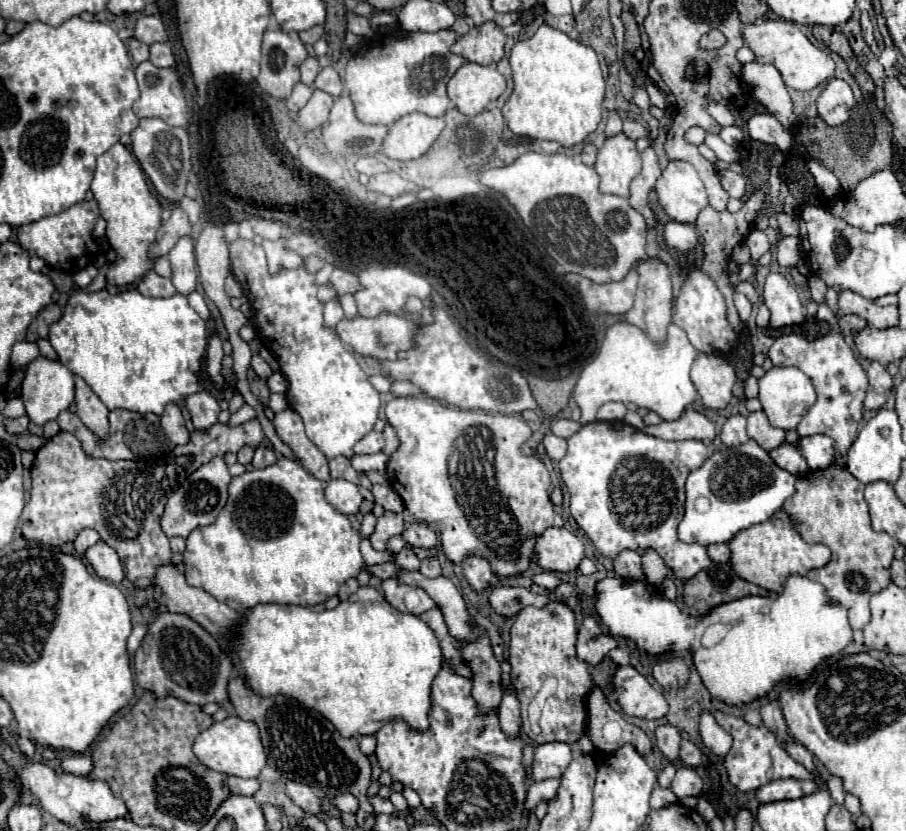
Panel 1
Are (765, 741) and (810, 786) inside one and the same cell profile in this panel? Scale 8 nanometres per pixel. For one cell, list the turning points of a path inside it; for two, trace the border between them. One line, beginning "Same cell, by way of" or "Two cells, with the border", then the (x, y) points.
Two cells, with the border (753, 793), (758, 788), (764, 786), (764, 784), (768, 784), (768, 782), (773, 782), (774, 780), (788, 778), (793, 778), (796, 780), (815, 779)

